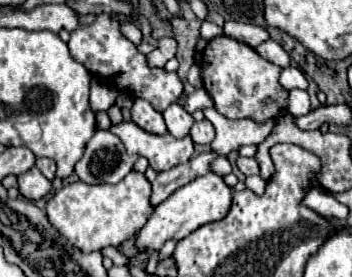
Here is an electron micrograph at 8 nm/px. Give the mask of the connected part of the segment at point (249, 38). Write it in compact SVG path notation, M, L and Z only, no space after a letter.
M225 21L223 31L225 31L227 37L233 37L233 39L245 43L245 45L251 45L251 47L257 47L263 41L271 39L269 33L263 27L247 25L247 23L239 23L239 21Z

